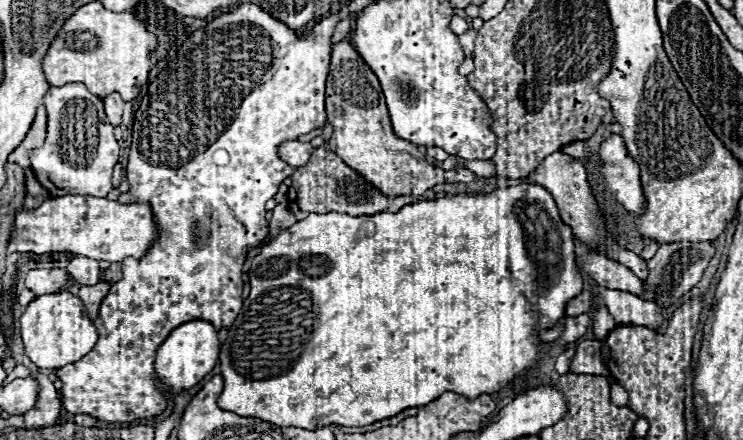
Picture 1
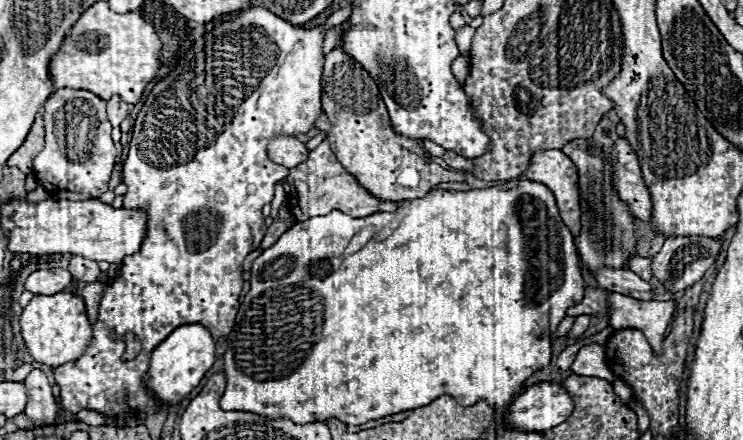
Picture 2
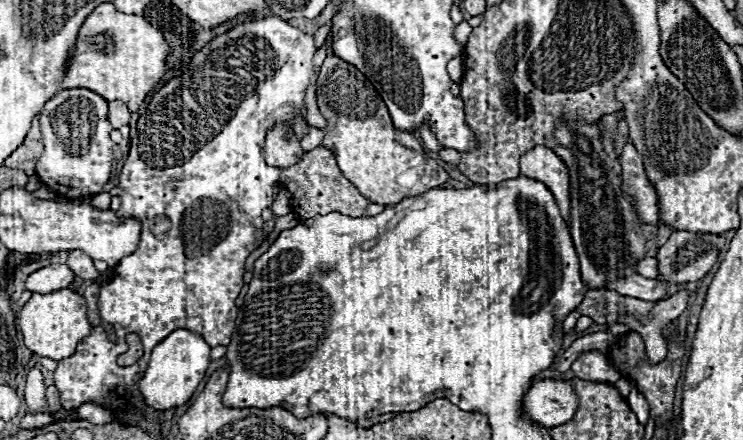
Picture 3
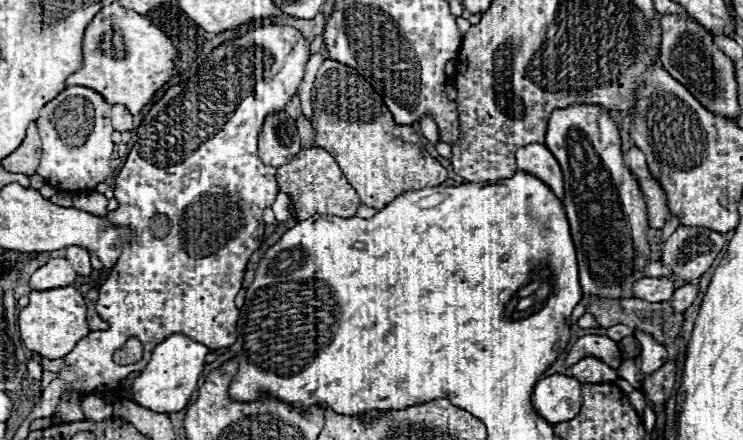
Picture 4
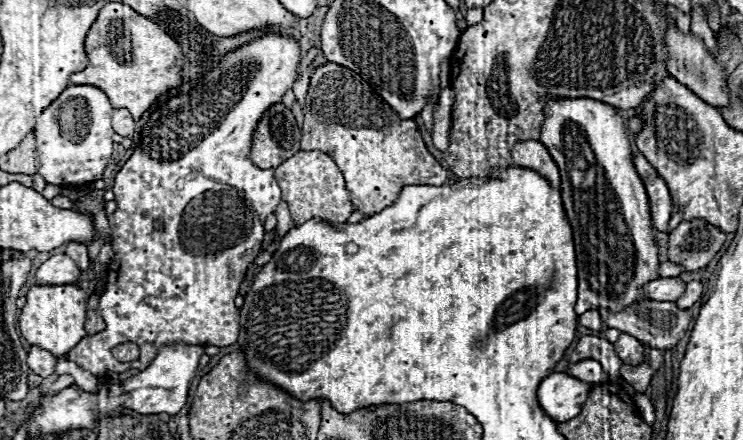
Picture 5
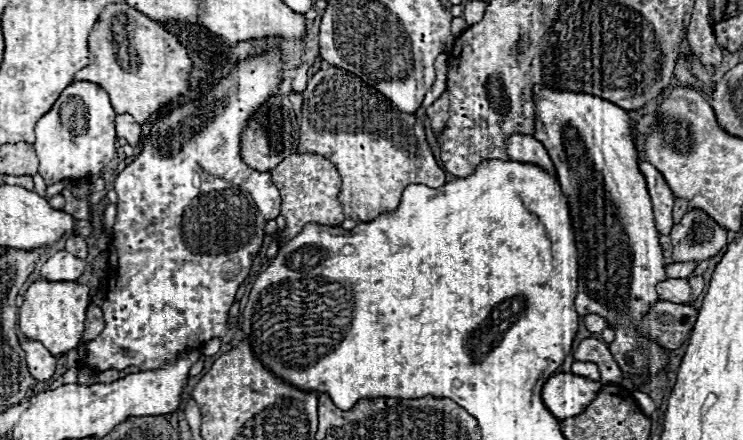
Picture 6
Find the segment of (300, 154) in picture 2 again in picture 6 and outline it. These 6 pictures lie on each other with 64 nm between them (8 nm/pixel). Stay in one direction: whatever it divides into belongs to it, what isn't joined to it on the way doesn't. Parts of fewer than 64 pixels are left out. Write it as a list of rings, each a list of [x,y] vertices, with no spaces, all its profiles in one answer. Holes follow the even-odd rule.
[[[272,96],[248,122],[244,136],[242,136],[242,160],[260,172],[268,172],[280,164],[290,154],[296,154],[300,140],[300,126],[292,104],[286,96]]]

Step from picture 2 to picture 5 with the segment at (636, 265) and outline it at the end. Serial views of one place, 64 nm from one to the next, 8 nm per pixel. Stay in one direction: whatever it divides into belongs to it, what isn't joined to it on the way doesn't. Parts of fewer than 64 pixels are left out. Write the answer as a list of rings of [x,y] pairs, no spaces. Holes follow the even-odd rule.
[[[662,262],[662,264],[658,266],[658,272],[660,272],[662,278],[674,278],[674,276],[680,276],[684,270],[682,270],[680,266],[672,264],[672,262]]]

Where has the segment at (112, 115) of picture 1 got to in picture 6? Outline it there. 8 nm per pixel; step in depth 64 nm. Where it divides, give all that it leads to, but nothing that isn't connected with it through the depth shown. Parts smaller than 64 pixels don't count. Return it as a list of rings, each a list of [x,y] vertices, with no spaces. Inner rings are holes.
[[[116,114],[116,134],[118,134],[118,138],[128,140],[128,144],[138,146],[138,142],[140,142],[140,124],[128,114]]]

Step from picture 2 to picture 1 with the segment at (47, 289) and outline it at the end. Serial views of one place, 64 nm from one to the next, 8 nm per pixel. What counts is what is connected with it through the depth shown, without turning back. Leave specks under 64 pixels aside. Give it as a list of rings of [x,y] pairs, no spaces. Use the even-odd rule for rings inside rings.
[[[30,270],[26,274],[26,288],[30,288],[36,296],[54,294],[68,282],[66,270]]]

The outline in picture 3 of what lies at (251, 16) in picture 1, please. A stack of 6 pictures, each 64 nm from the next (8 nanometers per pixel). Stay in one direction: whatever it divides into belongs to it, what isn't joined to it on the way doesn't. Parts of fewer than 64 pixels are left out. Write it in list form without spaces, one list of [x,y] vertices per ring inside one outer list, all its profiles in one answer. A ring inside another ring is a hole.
[[[262,16],[262,18],[248,18],[246,22],[226,30],[224,34],[212,38],[208,42],[208,46],[204,46],[200,52],[196,52],[192,56],[192,60],[188,62],[188,70],[182,72],[180,76],[174,76],[172,80],[168,80],[158,92],[152,94],[150,98],[150,104],[148,108],[144,110],[144,114],[140,114],[138,118],[138,124],[136,124],[136,134],[132,136],[132,142],[130,142],[130,154],[124,162],[124,168],[120,172],[120,188],[124,188],[124,192],[120,194],[122,198],[122,206],[120,210],[116,212],[118,216],[134,216],[140,220],[142,224],[142,234],[140,234],[140,244],[138,244],[138,250],[134,254],[128,254],[120,260],[120,264],[116,266],[114,270],[114,276],[108,284],[104,284],[100,288],[100,296],[98,296],[98,310],[100,310],[100,320],[102,324],[110,324],[116,340],[110,340],[108,332],[106,330],[100,330],[100,326],[96,326],[92,330],[92,334],[80,342],[80,346],[76,348],[76,354],[72,354],[70,358],[58,362],[58,368],[54,372],[54,378],[56,378],[56,388],[60,392],[60,398],[62,398],[62,408],[66,410],[76,410],[80,408],[82,404],[86,402],[92,402],[92,404],[98,404],[110,412],[114,410],[124,410],[126,406],[122,404],[112,404],[112,402],[122,402],[122,392],[128,392],[128,400],[130,400],[130,388],[136,386],[136,380],[138,376],[146,370],[148,366],[148,360],[150,360],[150,352],[156,344],[160,344],[160,340],[164,340],[170,332],[178,330],[178,328],[188,328],[188,330],[196,330],[198,334],[204,336],[204,340],[214,348],[214,346],[226,346],[230,344],[230,336],[234,332],[234,322],[236,322],[236,314],[238,314],[238,306],[236,306],[236,298],[244,286],[244,280],[242,280],[242,274],[244,274],[244,260],[248,258],[250,252],[254,252],[262,240],[264,240],[264,230],[262,230],[262,218],[260,218],[260,212],[264,208],[270,208],[272,202],[274,202],[274,186],[278,184],[280,180],[280,168],[276,166],[268,166],[264,156],[262,156],[262,146],[264,146],[264,140],[266,140],[266,134],[268,134],[268,128],[274,128],[276,124],[284,124],[284,126],[292,126],[294,124],[294,118],[300,114],[302,118],[306,116],[306,102],[304,102],[304,96],[306,96],[306,90],[308,86],[316,86],[316,80],[314,80],[314,64],[312,64],[312,58],[316,54],[318,46],[314,42],[314,34],[304,34],[300,28],[296,26],[290,26],[286,20],[282,18],[276,18],[276,16]],[[126,334],[138,334],[142,344],[144,344],[144,356],[134,362],[132,366],[118,366],[116,364],[116,358],[126,350],[126,344],[124,344],[124,336]]]

